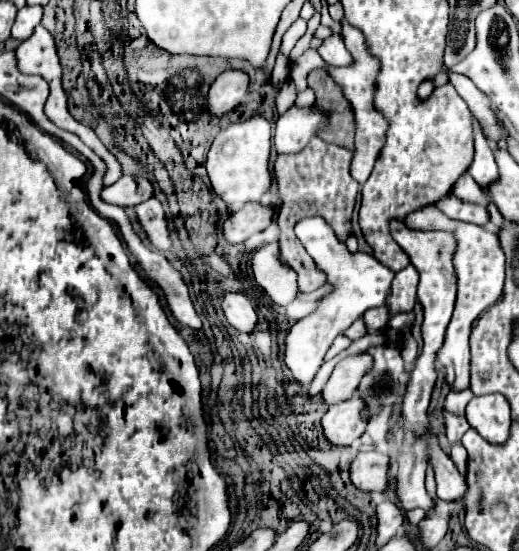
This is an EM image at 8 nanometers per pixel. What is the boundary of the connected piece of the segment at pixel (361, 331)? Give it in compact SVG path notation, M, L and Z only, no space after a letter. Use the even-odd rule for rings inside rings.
M359 318L357 322L353 322L353 324L349 326L349 330L345 332L345 336L349 336L352 341L363 338L365 334L367 334L367 328L365 328L365 322L363 322L363 318Z

